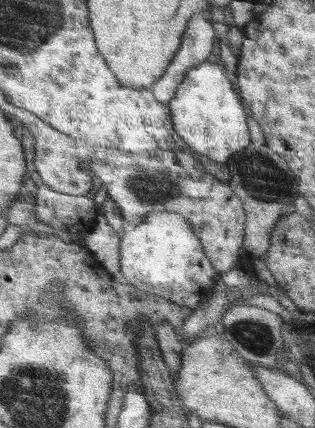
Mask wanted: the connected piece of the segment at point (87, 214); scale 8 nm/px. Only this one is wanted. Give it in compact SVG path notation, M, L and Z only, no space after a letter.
M25 125L17 127L19 131L19 137L23 139L23 149L25 149L25 157L28 159L28 176L36 183L39 192L37 195L36 202L37 215L40 217L41 221L51 225L57 230L65 230L71 234L86 237L94 231L94 227L97 223L97 217L99 216L99 210L97 209L97 203L95 203L95 197L97 193L101 191L103 187L103 180L95 175L94 176L94 188L84 196L74 196L69 194L61 193L52 187L49 187L44 182L43 176L38 172L38 167L36 166L36 153L37 153L37 140L36 135Z

